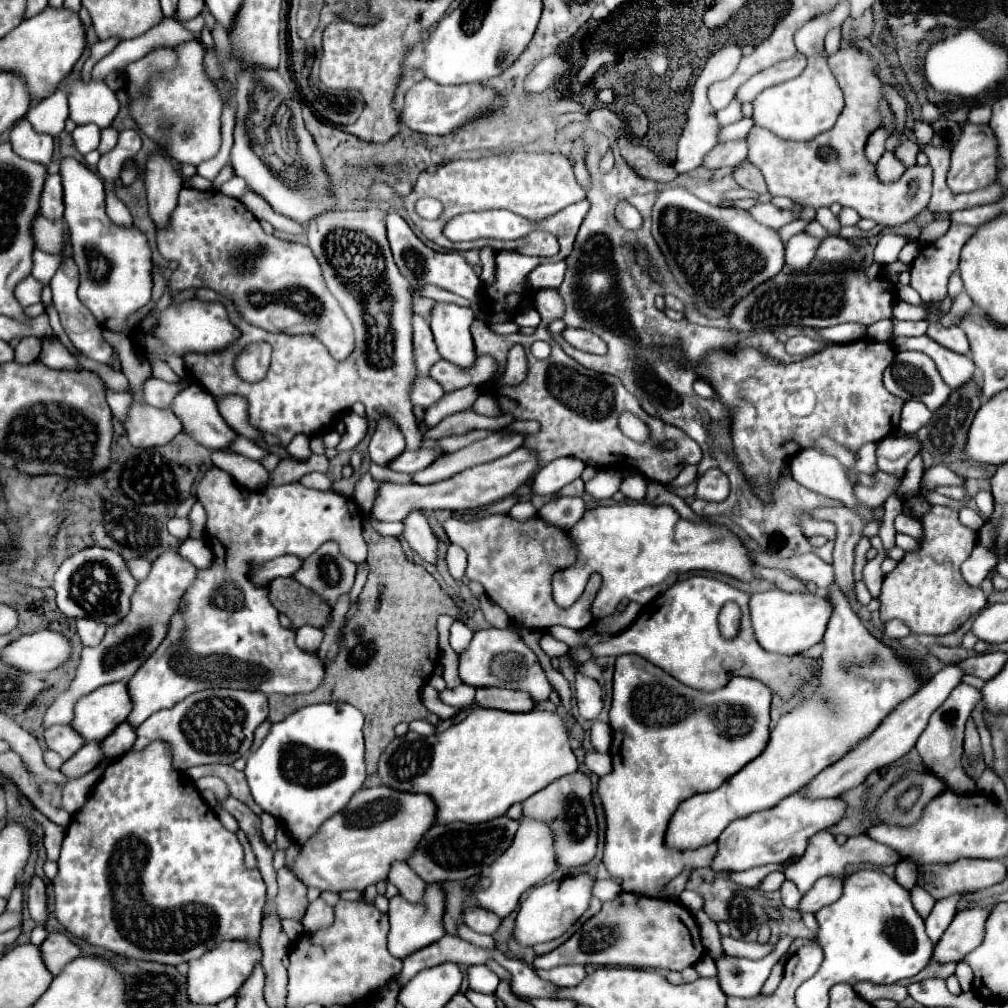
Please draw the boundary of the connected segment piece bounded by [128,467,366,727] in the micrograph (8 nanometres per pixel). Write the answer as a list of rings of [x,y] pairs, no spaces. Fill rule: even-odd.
[[[212,467],[198,483],[196,499],[204,505],[208,513],[206,541],[210,543],[214,561],[208,569],[196,573],[192,587],[188,587],[178,611],[170,619],[166,639],[128,681],[128,689],[134,701],[134,709],[128,715],[128,723],[132,723],[132,727],[144,723],[152,713],[160,709],[170,709],[188,695],[204,689],[246,689],[260,691],[264,695],[296,695],[314,691],[324,679],[324,663],[318,659],[318,655],[306,653],[296,647],[294,631],[284,629],[278,621],[278,611],[268,599],[268,587],[256,587],[250,581],[250,571],[274,557],[288,553],[308,557],[326,541],[336,541],[340,545],[342,555],[350,561],[366,561],[362,511],[348,495],[336,491],[308,489],[302,483],[288,483],[280,487],[268,485],[264,487],[264,491],[248,491],[246,487],[240,487],[226,471]]]

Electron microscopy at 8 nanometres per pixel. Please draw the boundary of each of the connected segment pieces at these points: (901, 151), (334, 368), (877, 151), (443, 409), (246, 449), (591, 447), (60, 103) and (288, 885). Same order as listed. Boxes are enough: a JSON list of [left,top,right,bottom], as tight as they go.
[[894,141,920,167],[184,209,424,451],[866,129,890,163],[424,385,478,427],[232,435,266,461],[472,289,700,485],[26,91,68,137],[276,867,306,919]]

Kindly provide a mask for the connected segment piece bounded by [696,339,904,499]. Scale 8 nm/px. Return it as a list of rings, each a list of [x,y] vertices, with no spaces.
[[[860,339],[860,341],[854,341],[854,343],[844,343],[844,345],[830,345],[826,347],[824,351],[820,353],[814,353],[798,363],[790,363],[790,365],[782,365],[782,363],[776,363],[772,359],[768,359],[766,355],[762,355],[760,351],[756,349],[742,349],[742,351],[734,351],[734,353],[726,353],[724,349],[712,349],[708,351],[696,365],[696,373],[698,377],[706,379],[714,391],[720,395],[720,399],[728,405],[728,409],[732,411],[732,435],[734,453],[740,467],[744,467],[744,475],[748,475],[748,479],[752,479],[752,483],[756,483],[756,487],[760,487],[760,491],[764,491],[764,499],[770,499],[770,489],[774,483],[778,483],[782,477],[792,477],[792,473],[788,471],[788,459],[792,455],[796,455],[796,451],[802,451],[802,449],[810,449],[814,447],[816,439],[820,437],[830,437],[834,439],[838,445],[844,445],[846,449],[850,449],[854,455],[858,453],[858,449],[864,445],[864,443],[878,443],[884,439],[884,435],[890,435],[892,431],[898,429],[898,423],[900,423],[900,411],[902,411],[902,405],[904,401],[900,397],[894,397],[892,393],[888,393],[882,385],[882,373],[884,369],[892,363],[896,351],[892,347],[892,343],[880,343],[880,341],[874,341],[874,339]]]

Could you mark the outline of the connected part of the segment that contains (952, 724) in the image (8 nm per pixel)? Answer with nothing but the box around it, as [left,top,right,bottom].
[916,685,982,795]

